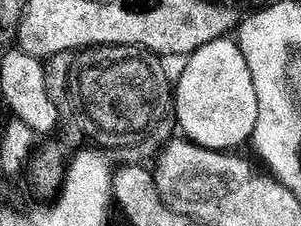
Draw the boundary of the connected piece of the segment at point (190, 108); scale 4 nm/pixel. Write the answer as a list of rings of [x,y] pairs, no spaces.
[[[222,39],[216,41],[215,43],[209,43],[205,47],[201,47],[199,51],[193,53],[189,58],[185,71],[181,75],[181,79],[177,81],[177,88],[175,91],[175,111],[179,113],[179,121],[182,127],[185,129],[183,131],[184,136],[192,142],[202,145],[204,147],[209,147],[213,151],[224,152],[225,150],[234,150],[233,147],[239,147],[243,144],[245,146],[252,140],[255,127],[258,126],[258,119],[260,118],[260,113],[262,110],[261,101],[259,99],[259,93],[257,91],[257,82],[253,75],[251,69],[251,62],[248,60],[246,54],[244,54],[242,48],[240,48],[238,42],[233,39]]]

